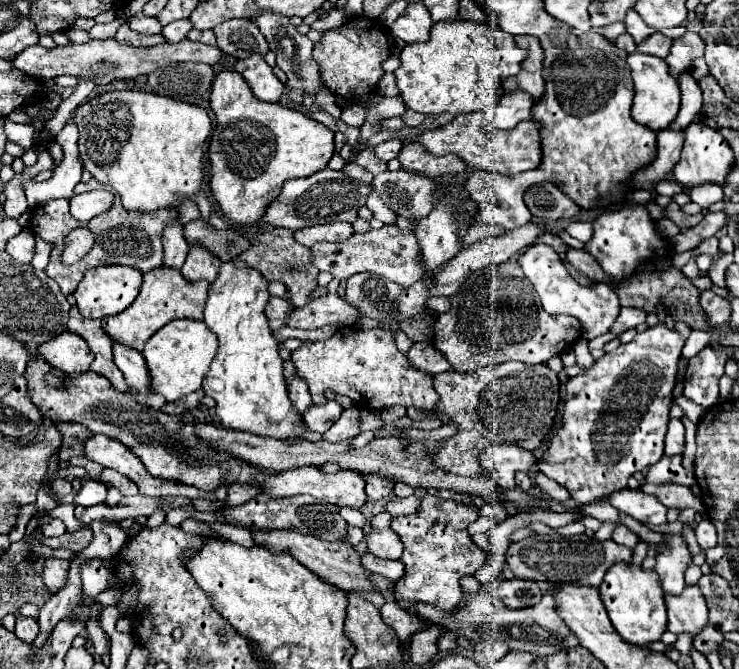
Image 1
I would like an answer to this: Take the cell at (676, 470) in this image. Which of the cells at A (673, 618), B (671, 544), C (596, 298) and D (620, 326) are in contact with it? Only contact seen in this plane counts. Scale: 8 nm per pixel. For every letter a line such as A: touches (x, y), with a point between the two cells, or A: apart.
A: apart
B: apart
C: apart
D: apart

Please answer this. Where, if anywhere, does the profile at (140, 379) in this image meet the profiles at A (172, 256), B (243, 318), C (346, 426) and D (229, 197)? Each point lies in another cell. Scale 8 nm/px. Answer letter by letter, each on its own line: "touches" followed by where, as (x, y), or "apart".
A: apart
B: apart
C: apart
D: apart

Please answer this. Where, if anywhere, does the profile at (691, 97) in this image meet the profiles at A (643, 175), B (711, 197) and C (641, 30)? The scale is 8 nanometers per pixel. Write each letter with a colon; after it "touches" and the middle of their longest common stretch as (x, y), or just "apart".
A: touches (675, 130)
B: apart
C: apart

